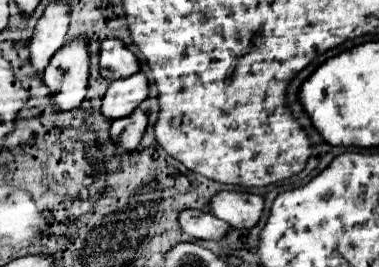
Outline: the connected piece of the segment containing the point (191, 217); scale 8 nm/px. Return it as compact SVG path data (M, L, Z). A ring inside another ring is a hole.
M184 210L178 220L182 230L198 240L222 240L230 230L228 222L202 210Z

